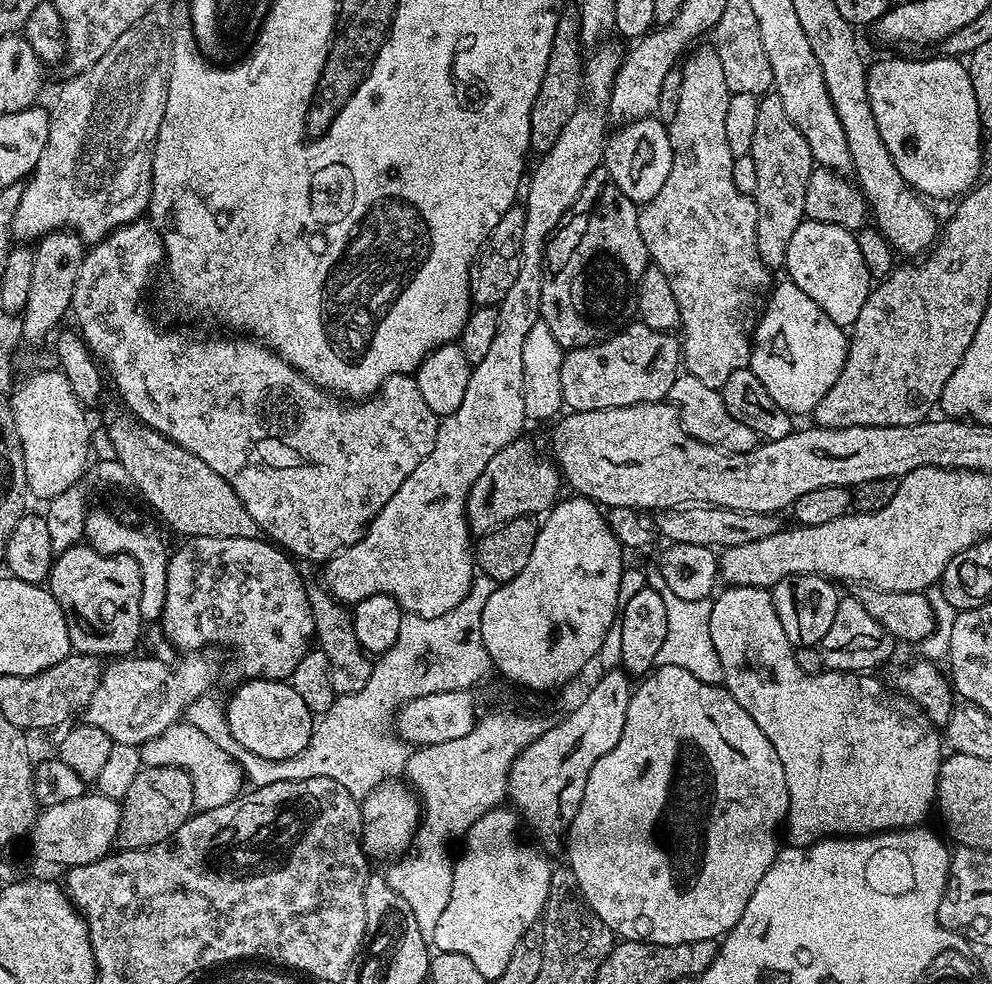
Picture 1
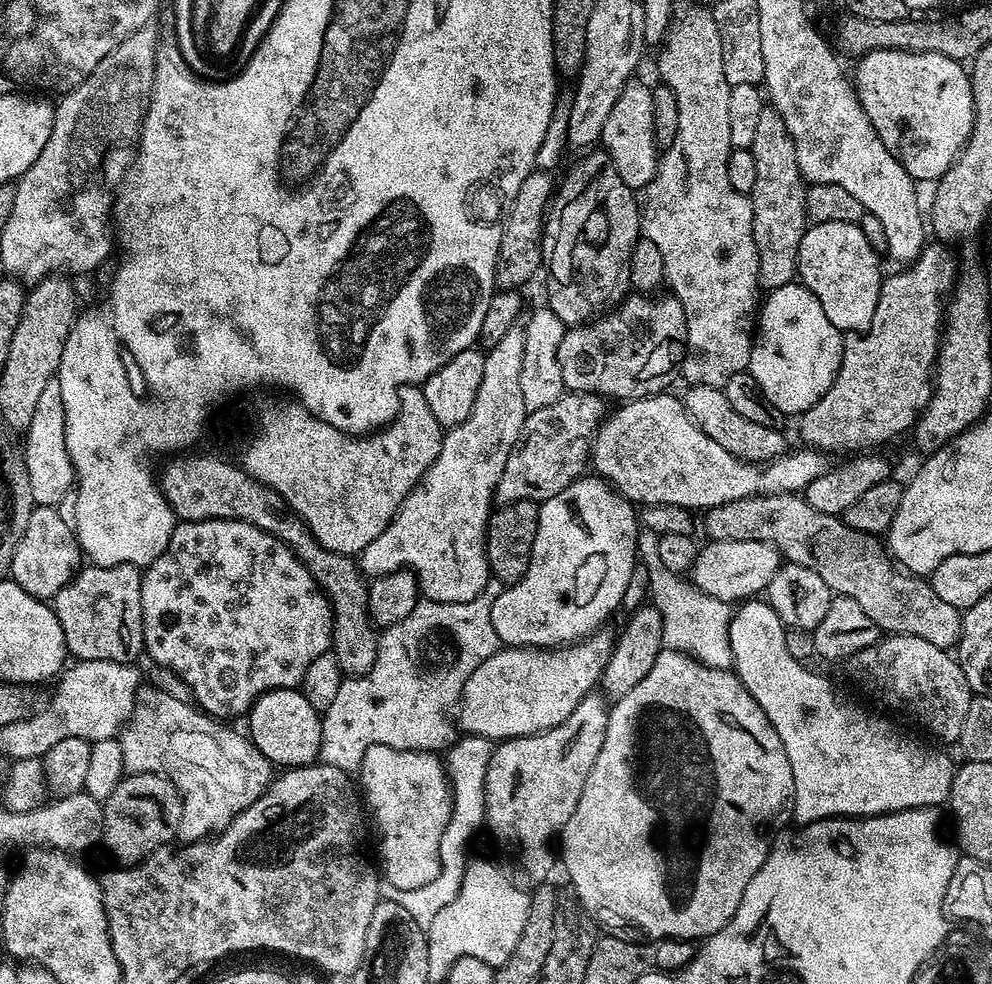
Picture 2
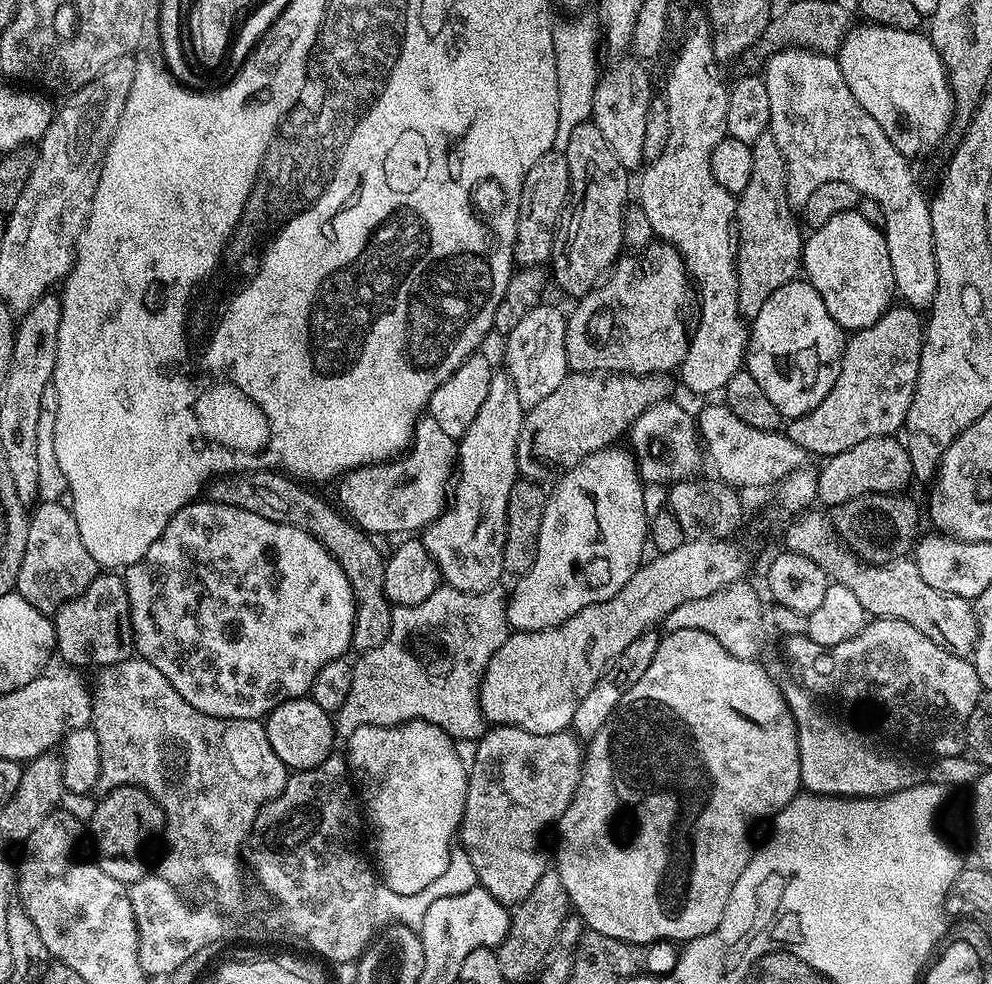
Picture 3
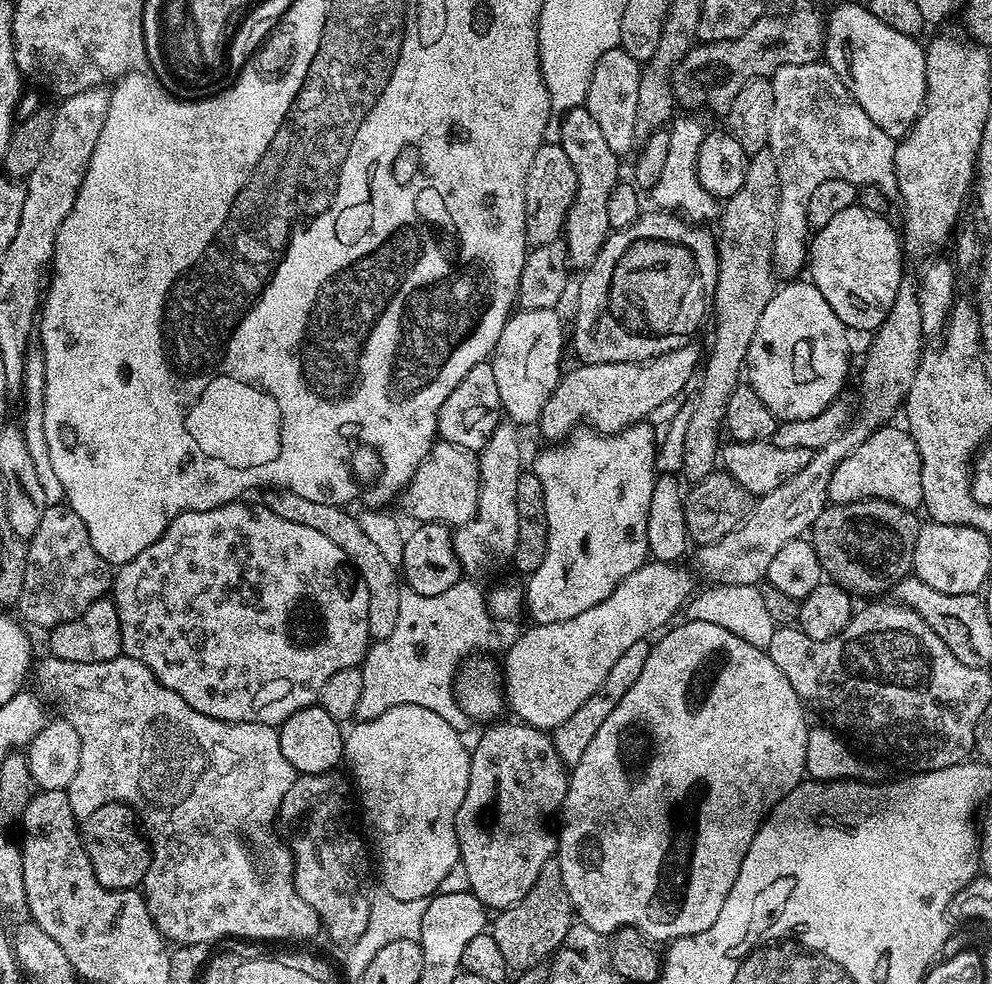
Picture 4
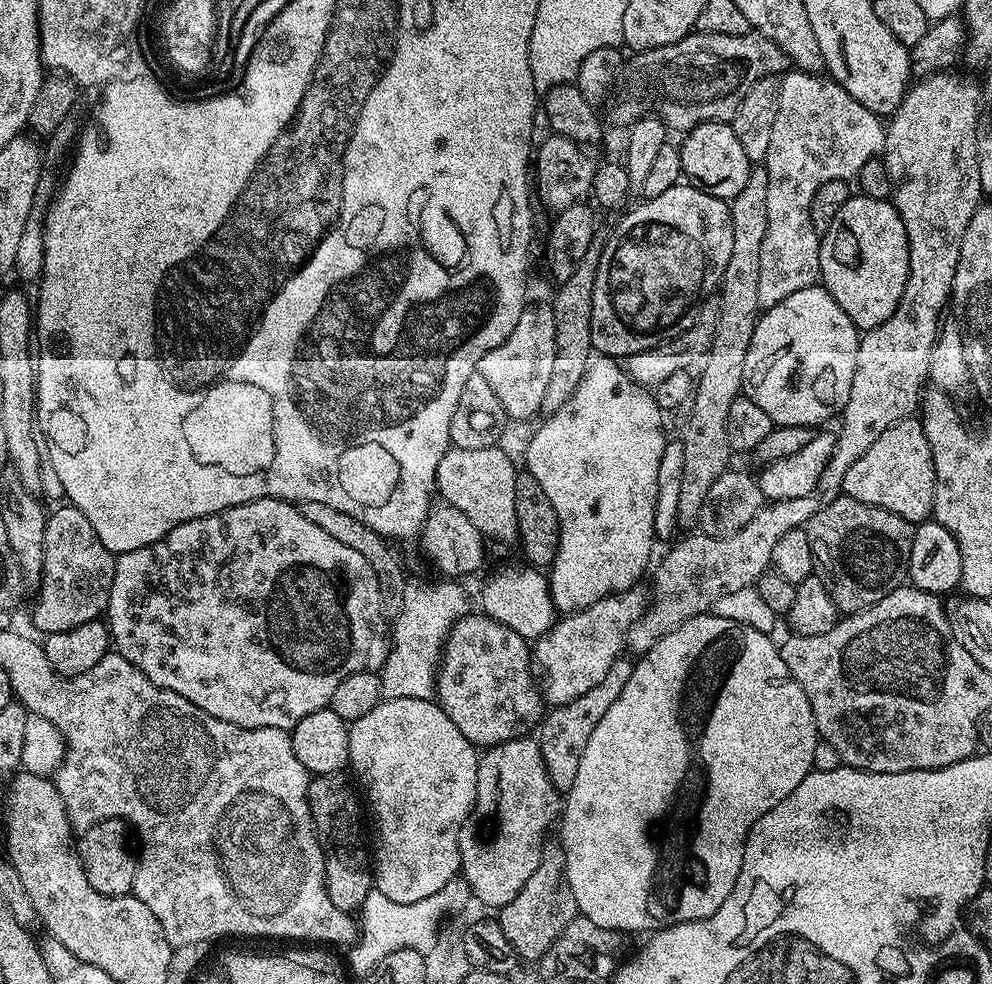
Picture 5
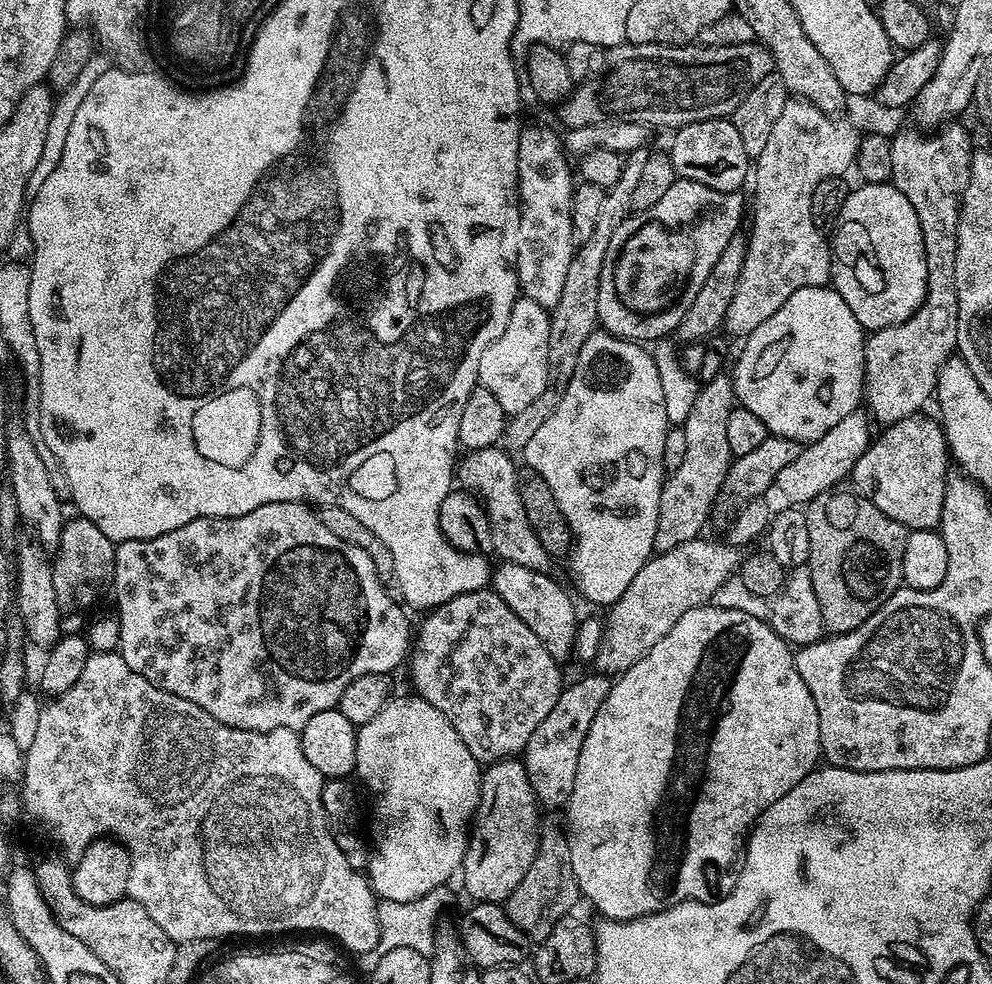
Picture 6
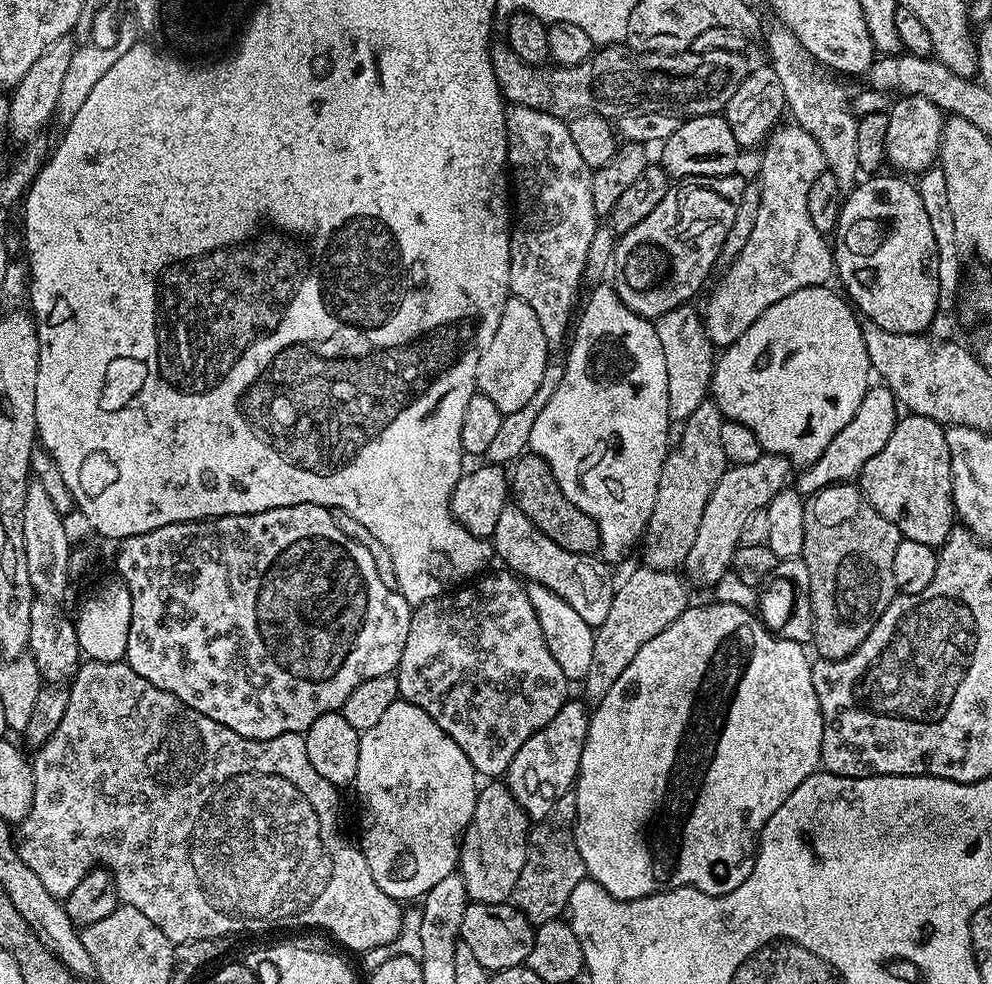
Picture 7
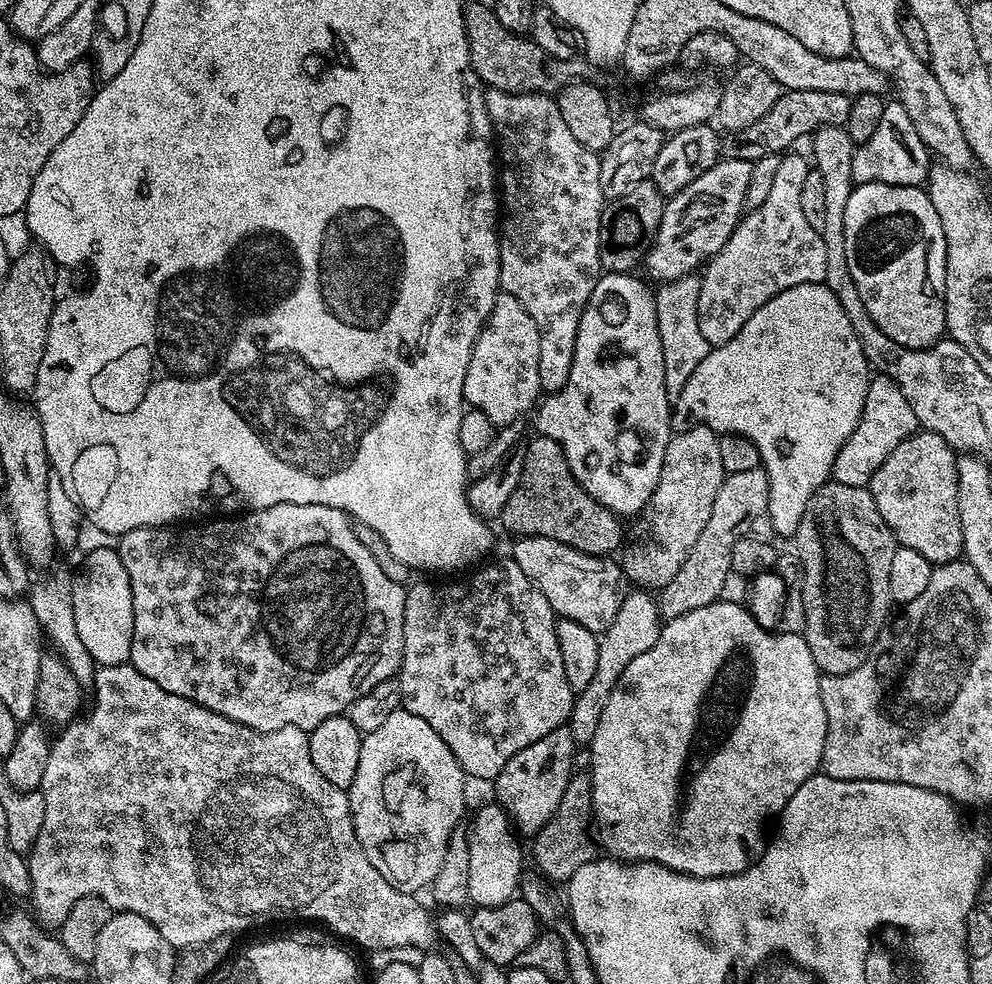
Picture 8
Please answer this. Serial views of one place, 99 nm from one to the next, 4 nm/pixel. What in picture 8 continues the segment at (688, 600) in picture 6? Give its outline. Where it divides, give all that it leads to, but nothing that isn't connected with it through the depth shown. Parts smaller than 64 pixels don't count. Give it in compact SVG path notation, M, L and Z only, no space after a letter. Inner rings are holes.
M648 590L629 591L622 606L618 606L618 614L614 614L614 622L610 622L610 626L599 633L598 666L594 669L594 678L590 678L590 686L575 693L572 701L572 713L568 715L566 727L577 745L591 745L594 730L598 730L598 721L602 718L602 710L606 710L606 702L610 702L610 694L616 689L616 684L622 678L626 666L630 666L630 662L634 662L638 654L654 646L661 627L657 597Z

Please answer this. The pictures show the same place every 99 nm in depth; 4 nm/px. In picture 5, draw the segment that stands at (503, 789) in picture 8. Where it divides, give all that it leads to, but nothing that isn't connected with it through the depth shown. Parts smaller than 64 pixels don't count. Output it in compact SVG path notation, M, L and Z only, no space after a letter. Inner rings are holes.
M621 658L610 666L610 670L603 676L598 686L586 690L580 698L574 698L574 702L557 704L552 712L543 717L538 725L538 739L542 750L542 762L546 762L546 770L550 774L550 782L554 782L557 792L567 794L570 786L574 786L574 778L578 775L578 762L582 758L582 750L586 750L586 742L590 742L590 734L594 734L594 726L602 722L606 710L614 706L618 694L622 694L622 686L630 682L633 661Z

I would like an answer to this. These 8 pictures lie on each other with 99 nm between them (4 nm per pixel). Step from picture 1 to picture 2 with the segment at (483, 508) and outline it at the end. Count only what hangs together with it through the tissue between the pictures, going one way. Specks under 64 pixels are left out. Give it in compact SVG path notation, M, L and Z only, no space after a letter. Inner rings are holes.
M568 392L560 396L558 402L546 406L542 410L528 412L524 417L524 425L518 442L512 447L512 453L506 458L506 470L502 470L502 478L498 478L495 503L501 506L513 504L519 500L543 502L554 498L554 494L566 490L566 486L570 486L585 475L586 465L589 463L592 451L591 439L600 429L606 416L604 404L605 401L594 392Z

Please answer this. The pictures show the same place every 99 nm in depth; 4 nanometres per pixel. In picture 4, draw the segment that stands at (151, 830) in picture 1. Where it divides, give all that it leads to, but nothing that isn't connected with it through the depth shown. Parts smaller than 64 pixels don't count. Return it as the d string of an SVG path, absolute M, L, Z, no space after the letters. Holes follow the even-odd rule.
M110 802L94 810L94 814L90 814L90 818L83 821L82 835L90 866L94 866L94 874L98 882L102 882L102 886L132 890L143 885L152 850L149 837L142 827L141 817L132 805Z

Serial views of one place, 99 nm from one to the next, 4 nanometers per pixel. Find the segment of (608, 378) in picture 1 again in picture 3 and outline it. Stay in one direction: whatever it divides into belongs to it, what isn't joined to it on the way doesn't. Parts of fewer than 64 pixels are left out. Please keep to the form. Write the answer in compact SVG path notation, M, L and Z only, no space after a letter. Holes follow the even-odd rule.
M663 242L649 244L642 256L648 259L644 272L632 272L627 258L617 260L606 279L579 297L580 305L567 313L566 358L571 371L655 376L679 369L686 358L688 342L682 342L680 315L672 316L672 304L662 304L662 300L678 300L676 296L668 298L668 292L678 288L674 282L690 282L684 262L671 244Z

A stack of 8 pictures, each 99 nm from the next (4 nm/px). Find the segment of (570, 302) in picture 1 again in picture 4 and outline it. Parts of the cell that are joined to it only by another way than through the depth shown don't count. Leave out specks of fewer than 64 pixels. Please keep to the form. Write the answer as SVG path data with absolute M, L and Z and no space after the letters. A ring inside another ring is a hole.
M587 107L572 108L563 113L560 120L560 137L558 143L562 150L566 150L566 158L570 158L570 166L574 166L576 175L576 197L568 211L564 223L562 239L568 247L568 262L573 269L583 270L594 262L598 250L608 240L613 231L610 226L610 194L621 183L621 157L606 142L606 137L594 122Z

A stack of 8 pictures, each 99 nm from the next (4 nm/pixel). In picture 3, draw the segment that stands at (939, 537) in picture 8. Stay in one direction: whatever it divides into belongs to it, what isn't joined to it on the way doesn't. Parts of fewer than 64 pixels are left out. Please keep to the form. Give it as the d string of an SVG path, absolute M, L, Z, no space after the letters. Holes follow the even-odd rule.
M896 436L866 438L866 442L858 442L858 446L842 450L842 454L827 457L821 463L824 465L819 465L818 468L817 501L831 509L842 502L850 502L869 494L903 493L904 487L913 483L914 473L907 447L898 441Z

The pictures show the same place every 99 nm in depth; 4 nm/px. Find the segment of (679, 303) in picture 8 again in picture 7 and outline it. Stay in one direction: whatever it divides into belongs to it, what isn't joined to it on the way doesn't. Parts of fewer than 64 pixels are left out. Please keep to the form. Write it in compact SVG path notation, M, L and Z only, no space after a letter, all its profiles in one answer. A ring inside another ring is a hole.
M687 304L675 307L657 317L654 322L666 362L668 416L674 422L687 420L707 397L715 368L714 346L705 334L701 313L693 306Z

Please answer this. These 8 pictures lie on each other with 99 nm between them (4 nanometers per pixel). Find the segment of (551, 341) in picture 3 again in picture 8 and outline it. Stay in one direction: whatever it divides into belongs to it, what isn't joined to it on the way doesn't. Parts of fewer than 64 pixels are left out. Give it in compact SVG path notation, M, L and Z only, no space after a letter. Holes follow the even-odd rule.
M503 290L497 292L494 310L490 310L490 318L474 342L470 366L466 366L465 401L482 410L482 414L498 426L517 423L523 412L533 411L536 395L542 392L538 374L539 353L540 335L538 326L534 326L534 318L526 314L518 298Z

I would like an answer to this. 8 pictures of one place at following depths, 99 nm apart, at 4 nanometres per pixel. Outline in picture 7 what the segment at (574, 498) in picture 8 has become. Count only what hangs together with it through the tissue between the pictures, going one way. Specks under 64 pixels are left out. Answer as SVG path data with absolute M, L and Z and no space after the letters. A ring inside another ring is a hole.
M525 454L515 461L515 468L516 473L513 471L510 476L510 496L516 507L522 510L522 514L526 514L526 518L530 518L530 522L534 522L538 530L558 542L562 550L570 550L580 556L592 556L600 546L598 526L564 497L543 458L535 454Z

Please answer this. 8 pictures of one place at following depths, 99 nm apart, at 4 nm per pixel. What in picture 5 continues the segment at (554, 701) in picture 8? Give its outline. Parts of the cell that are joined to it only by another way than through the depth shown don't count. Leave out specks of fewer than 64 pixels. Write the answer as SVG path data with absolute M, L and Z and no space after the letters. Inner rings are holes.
M489 616L462 617L444 641L440 667L436 669L435 699L450 722L477 749L487 750L495 744L528 736L542 719L542 692L534 679L529 641Z

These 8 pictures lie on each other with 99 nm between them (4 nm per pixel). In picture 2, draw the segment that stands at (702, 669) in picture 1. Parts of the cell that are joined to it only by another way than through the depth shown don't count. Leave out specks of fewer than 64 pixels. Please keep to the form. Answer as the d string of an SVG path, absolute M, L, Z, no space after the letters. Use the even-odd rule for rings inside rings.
M658 562L648 568L648 588L652 591L651 603L662 614L662 634L664 648L675 648L677 652L687 652L711 668L732 668L732 651L728 627L732 621L733 605L719 600L705 592L699 592L691 583L683 584L675 572L666 570Z

